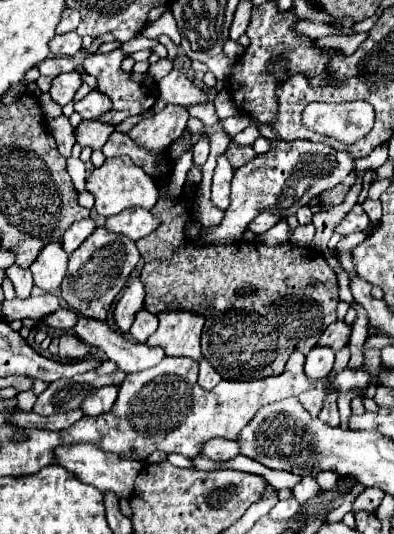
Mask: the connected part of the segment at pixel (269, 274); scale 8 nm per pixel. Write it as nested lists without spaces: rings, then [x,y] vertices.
[[[244,240],[216,246],[184,242],[174,258],[146,262],[140,278],[146,284],[144,308],[148,312],[160,314],[176,308],[198,312],[206,318],[202,354],[210,364],[214,364],[214,368],[218,368],[218,374],[224,380],[258,380],[280,374],[294,350],[306,354],[316,346],[322,332],[336,320],[336,306],[340,302],[336,276],[324,256],[312,248],[306,250],[292,242],[278,246],[258,242],[258,248]]]

